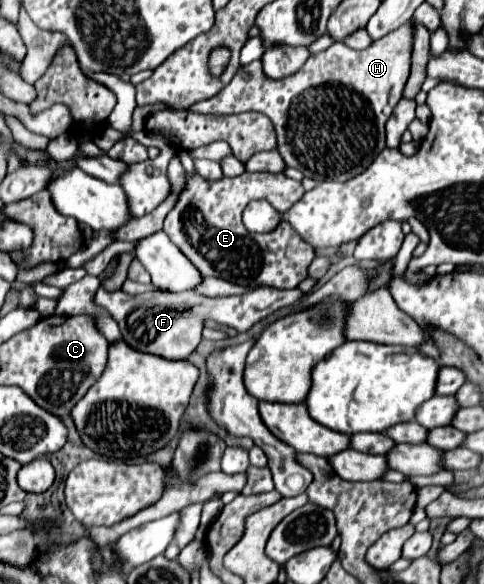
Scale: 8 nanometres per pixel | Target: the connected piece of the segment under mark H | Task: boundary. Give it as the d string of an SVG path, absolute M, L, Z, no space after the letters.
M412 21L386 37L374 41L370 47L356 51L344 43L334 43L322 53L310 55L308 61L292 75L282 79L266 77L262 61L242 65L234 79L214 97L202 99L188 107L194 113L230 115L234 109L256 109L270 117L278 137L278 153L288 167L296 167L304 177L316 181L348 181L370 167L374 157L386 147L384 125L392 115L394 107L402 99L406 79L410 75L410 45L412 45Z

